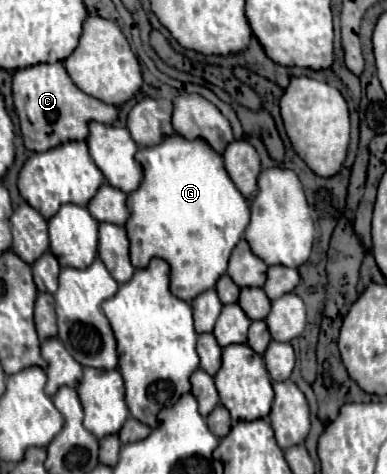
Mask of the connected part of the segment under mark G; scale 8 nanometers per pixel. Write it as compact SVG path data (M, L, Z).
M173 133L149 149L139 149L135 159L143 169L143 181L137 191L129 193L129 221L125 223L125 231L129 237L131 265L135 269L143 269L153 257L165 259L171 269L171 293L183 301L191 301L199 293L213 289L217 279L225 275L229 255L249 223L249 205L229 179L223 167L223 157L201 139L189 141Z

